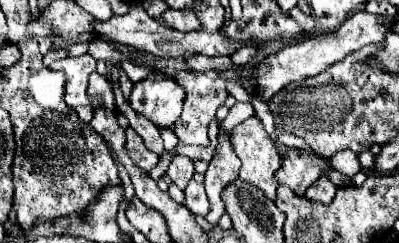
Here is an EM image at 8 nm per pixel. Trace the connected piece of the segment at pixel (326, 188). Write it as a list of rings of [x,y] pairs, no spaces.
[[[321,176],[317,182],[313,182],[313,184],[307,188],[305,196],[307,196],[309,200],[321,202],[321,204],[329,204],[329,202],[333,200],[335,192],[337,192],[337,186],[335,186],[327,176]]]

